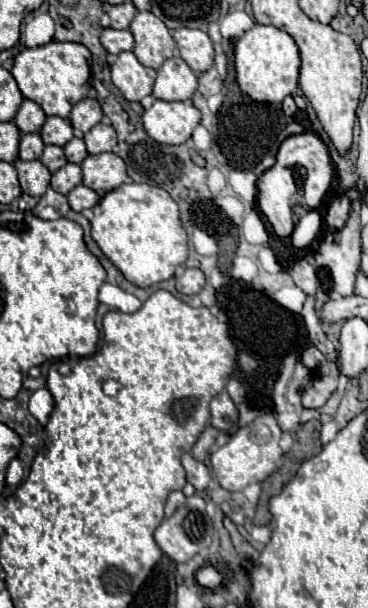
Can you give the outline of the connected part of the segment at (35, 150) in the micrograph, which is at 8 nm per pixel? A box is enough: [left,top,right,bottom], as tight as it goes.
[19,134,45,160]

